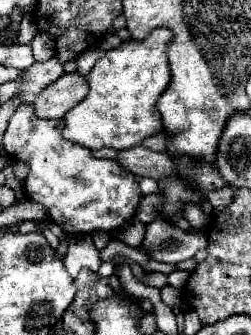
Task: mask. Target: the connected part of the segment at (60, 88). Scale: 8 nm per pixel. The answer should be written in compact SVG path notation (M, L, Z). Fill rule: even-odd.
M64 74L58 82L42 90L34 100L34 114L41 119L63 119L66 112L82 102L88 94L86 78L80 74Z

